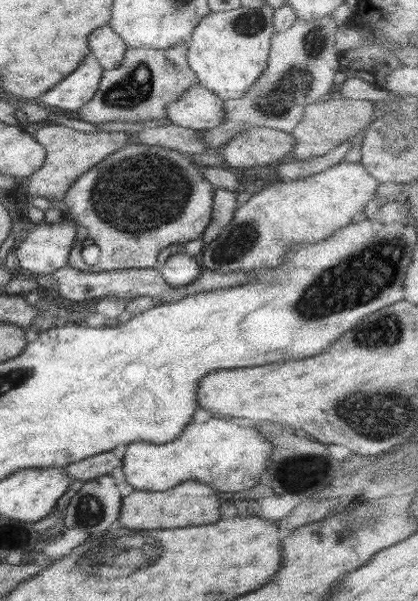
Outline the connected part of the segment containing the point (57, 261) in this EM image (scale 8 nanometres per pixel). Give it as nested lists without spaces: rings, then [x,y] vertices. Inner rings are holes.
[[[63,218],[54,225],[39,224],[29,229],[28,236],[16,248],[16,268],[36,277],[66,267],[74,238],[76,229],[70,219]]]

